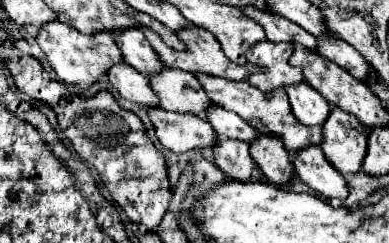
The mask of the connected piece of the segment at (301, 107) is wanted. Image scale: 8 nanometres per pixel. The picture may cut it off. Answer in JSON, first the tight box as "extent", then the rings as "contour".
{"extent":[284,81,330,125],"contour":[[[304,81],[292,83],[292,87],[284,87],[290,99],[290,107],[296,115],[296,119],[304,125],[322,125],[328,117],[330,105],[318,91],[308,87]]]}

